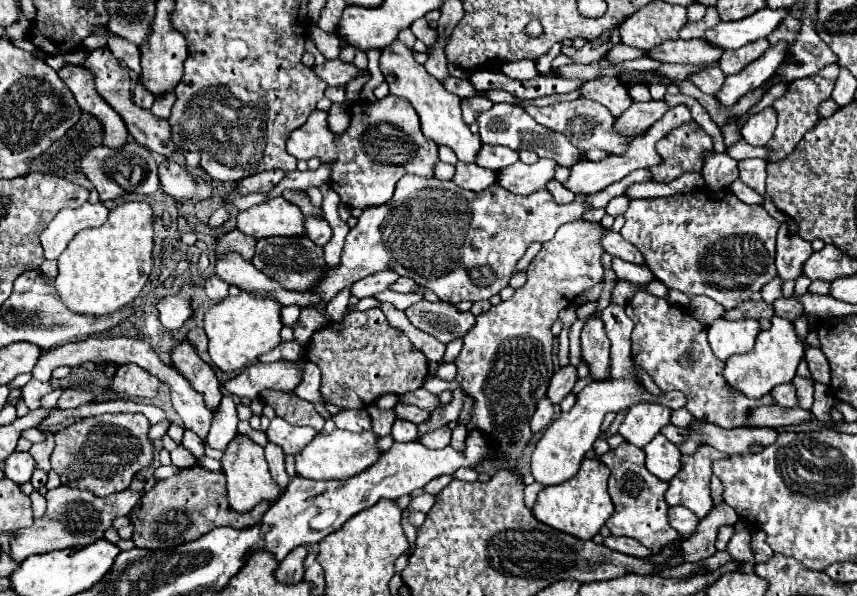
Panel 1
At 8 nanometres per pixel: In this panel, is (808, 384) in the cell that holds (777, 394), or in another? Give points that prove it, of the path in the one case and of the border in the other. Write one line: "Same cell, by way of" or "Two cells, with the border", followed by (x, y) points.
Two cells, with the border (792, 382), (792, 385), (794, 385), (794, 387), (796, 388), (796, 395), (799, 401), (799, 406)

